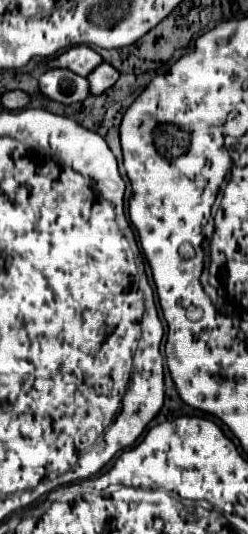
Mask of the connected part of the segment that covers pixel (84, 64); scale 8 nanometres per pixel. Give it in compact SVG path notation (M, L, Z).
M80 45L80 47L72 47L68 51L64 51L58 59L50 61L48 67L68 67L70 71L76 71L78 75L90 75L104 59L90 49L88 45Z

